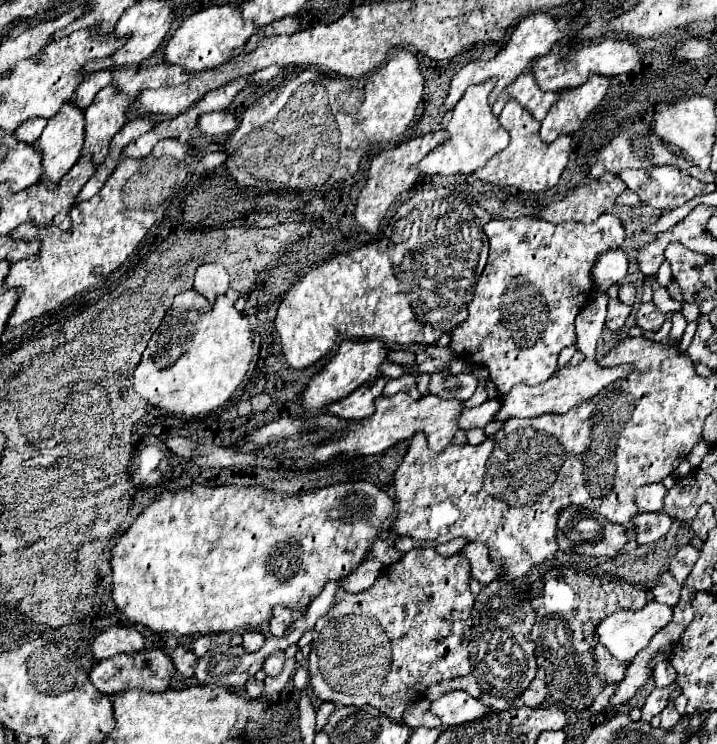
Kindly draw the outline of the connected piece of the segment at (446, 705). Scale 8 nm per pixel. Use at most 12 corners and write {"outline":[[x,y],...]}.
{"outline":[[465,691],[433,701],[429,711],[445,727],[479,719],[489,711]]}

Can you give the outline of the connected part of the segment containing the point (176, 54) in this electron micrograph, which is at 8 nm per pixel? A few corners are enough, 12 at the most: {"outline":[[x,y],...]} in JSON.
{"outline":[[233,5],[185,19],[165,61],[199,73],[241,55],[257,31]]}

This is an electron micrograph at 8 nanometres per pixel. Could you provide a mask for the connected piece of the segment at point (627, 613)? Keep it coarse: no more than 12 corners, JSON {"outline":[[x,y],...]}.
{"outline":[[649,601],[617,609],[597,627],[615,659],[633,659],[673,619],[673,607]]}

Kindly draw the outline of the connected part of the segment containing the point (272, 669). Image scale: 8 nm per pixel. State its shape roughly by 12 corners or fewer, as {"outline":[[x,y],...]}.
{"outline":[[273,651],[263,661],[267,675],[279,675],[285,653]]}

